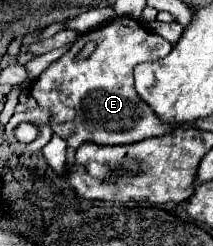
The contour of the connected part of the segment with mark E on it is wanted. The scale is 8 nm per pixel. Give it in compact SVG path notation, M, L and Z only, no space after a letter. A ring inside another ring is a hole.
M122 16L112 20L110 24L92 30L84 36L80 36L70 50L58 58L56 62L52 62L40 76L38 80L30 86L30 96L38 102L40 108L50 110L50 126L52 132L58 134L60 138L64 138L68 142L70 148L78 148L82 142L94 142L94 144L134 144L152 136L164 136L170 134L176 126L176 122L168 124L162 122L148 106L146 102L142 102L142 98L138 98L136 90L134 90L134 66L140 62L156 62L162 60L164 56L168 56L172 50L172 44L168 40L164 40L162 36L146 30L138 20ZM94 40L96 42L96 50L82 62L74 62L74 56L78 54L78 50L88 42Z

